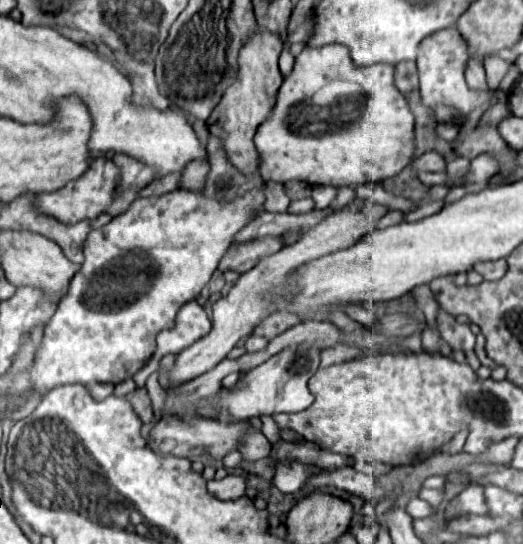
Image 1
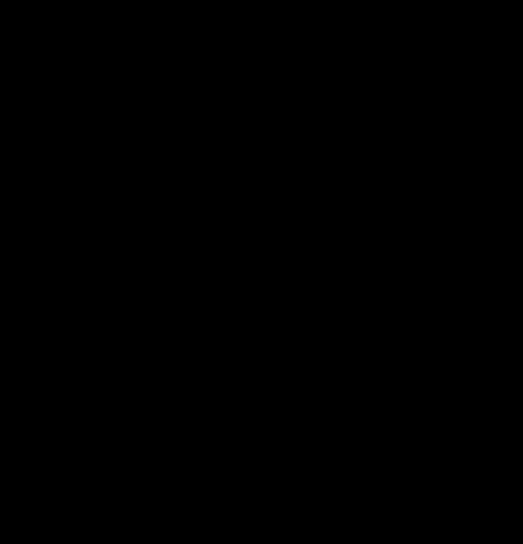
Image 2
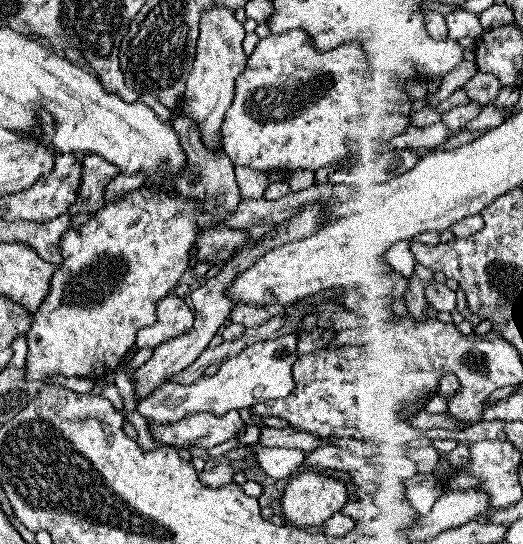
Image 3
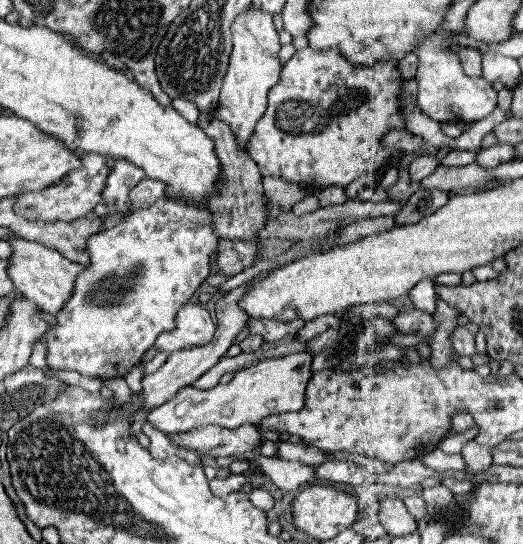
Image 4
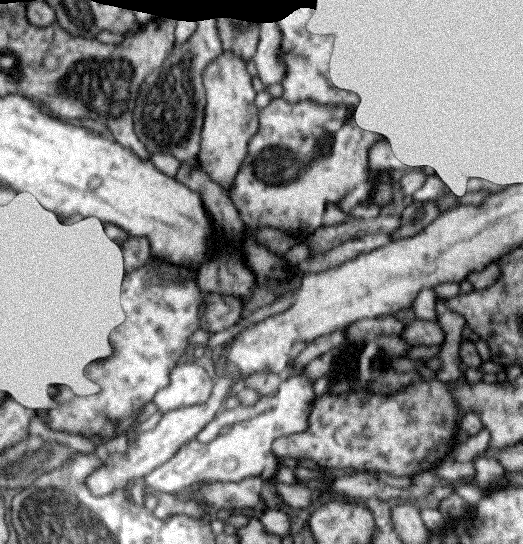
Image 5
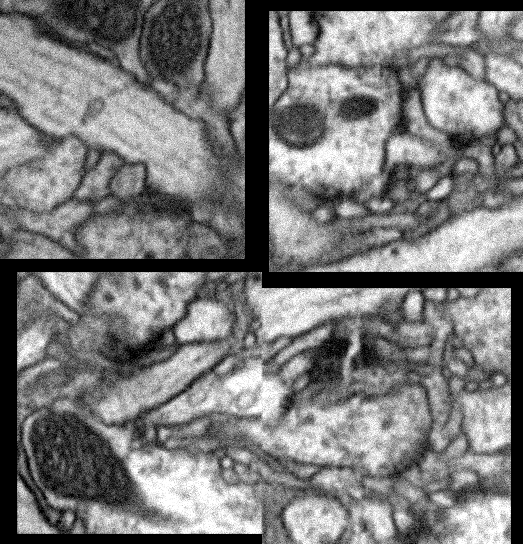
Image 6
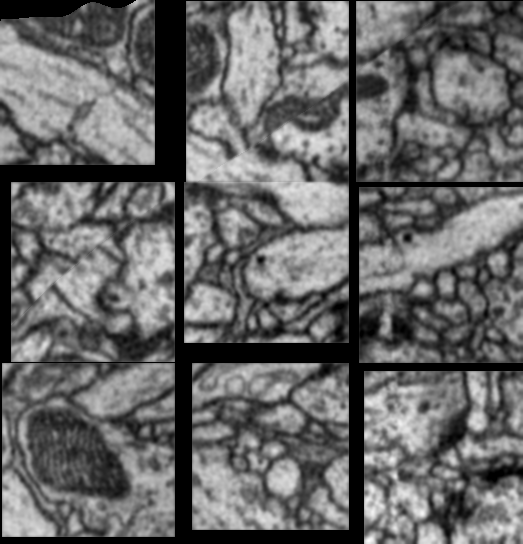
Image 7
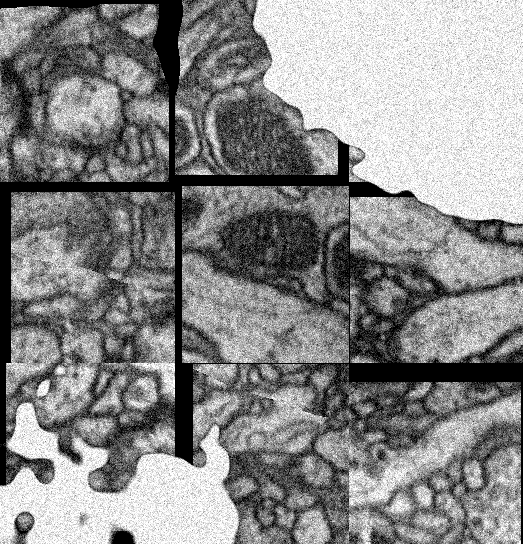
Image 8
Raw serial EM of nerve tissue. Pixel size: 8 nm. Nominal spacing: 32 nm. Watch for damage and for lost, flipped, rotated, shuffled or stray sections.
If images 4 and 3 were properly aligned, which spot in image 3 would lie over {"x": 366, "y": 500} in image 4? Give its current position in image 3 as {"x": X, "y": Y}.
{"x": 357, "y": 481}

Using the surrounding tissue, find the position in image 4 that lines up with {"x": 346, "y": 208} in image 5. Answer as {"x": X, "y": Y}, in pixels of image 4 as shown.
{"x": 353, "y": 190}

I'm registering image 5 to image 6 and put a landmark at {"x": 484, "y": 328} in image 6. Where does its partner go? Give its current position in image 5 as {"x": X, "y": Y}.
{"x": 498, "y": 319}

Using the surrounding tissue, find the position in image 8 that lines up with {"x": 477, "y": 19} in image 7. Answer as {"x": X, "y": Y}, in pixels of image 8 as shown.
{"x": 87, "y": 40}

